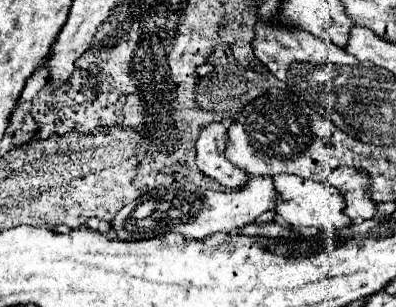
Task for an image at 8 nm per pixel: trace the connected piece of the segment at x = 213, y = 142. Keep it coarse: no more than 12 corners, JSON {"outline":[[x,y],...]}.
{"outline":[[208,124],[196,140],[198,168],[238,190],[248,174],[224,158],[228,130]]}

